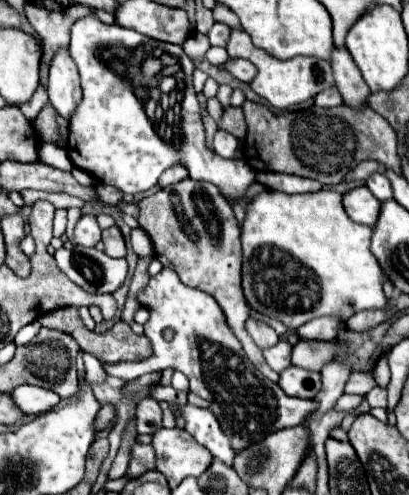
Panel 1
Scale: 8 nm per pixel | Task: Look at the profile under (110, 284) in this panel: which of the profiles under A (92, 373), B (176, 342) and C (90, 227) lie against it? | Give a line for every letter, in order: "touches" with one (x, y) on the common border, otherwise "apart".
A: apart
B: apart
C: touches (84, 246)

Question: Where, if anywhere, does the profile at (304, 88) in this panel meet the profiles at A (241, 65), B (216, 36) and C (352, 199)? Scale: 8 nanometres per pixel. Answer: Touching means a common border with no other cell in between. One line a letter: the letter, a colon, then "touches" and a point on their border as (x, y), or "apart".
A: touches (251, 62)
B: touches (229, 38)
C: apart

